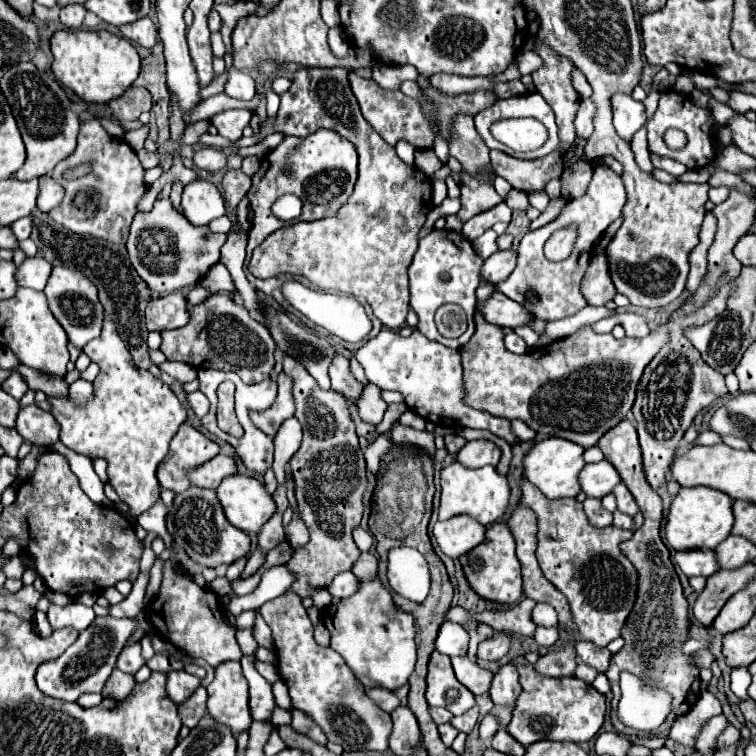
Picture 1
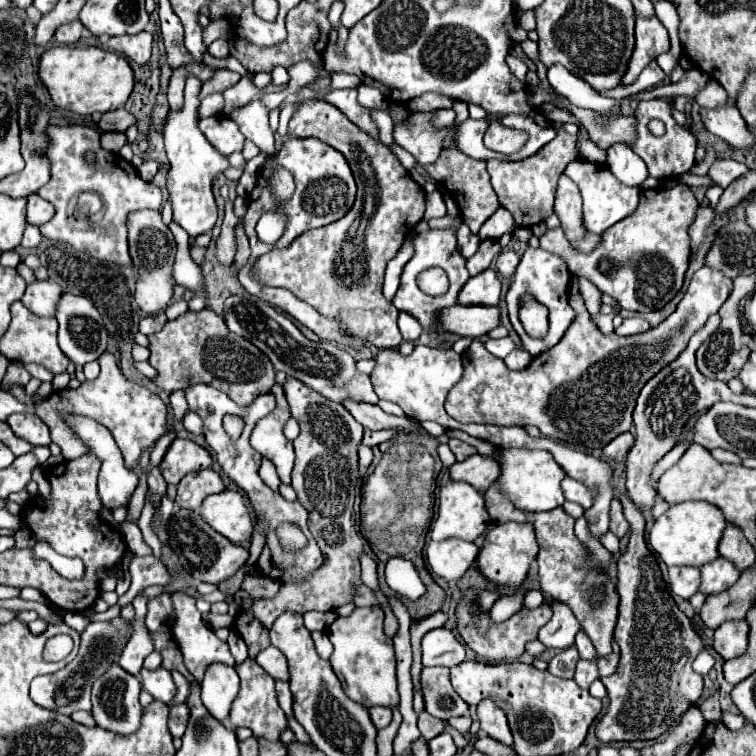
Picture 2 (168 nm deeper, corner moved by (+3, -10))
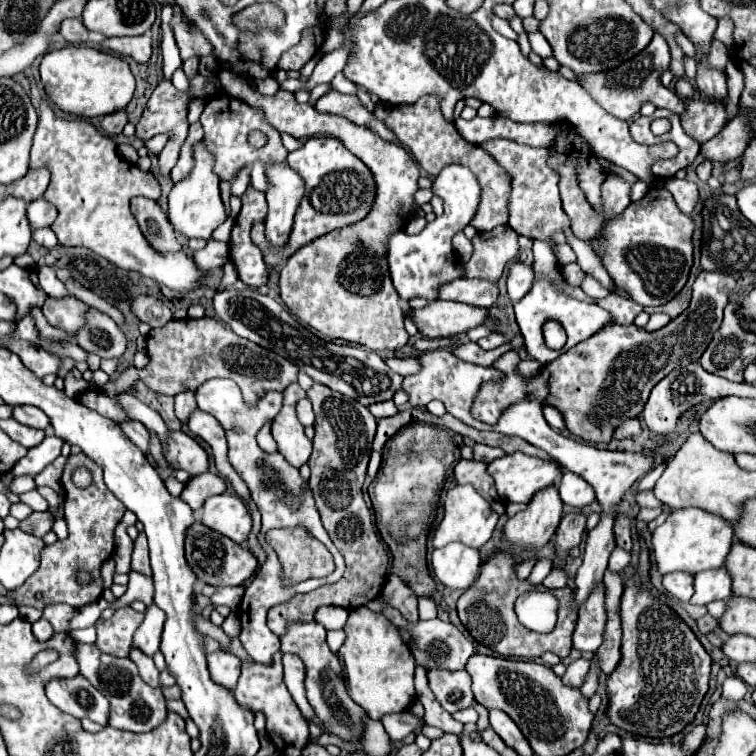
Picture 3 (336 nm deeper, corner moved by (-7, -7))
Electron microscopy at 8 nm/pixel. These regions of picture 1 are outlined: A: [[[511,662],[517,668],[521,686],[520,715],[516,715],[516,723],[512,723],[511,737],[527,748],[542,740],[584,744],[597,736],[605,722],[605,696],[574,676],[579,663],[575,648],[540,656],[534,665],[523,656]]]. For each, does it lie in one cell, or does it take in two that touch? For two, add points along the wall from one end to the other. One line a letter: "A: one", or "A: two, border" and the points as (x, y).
A: two, border (533, 665), (532, 668), (536, 672), (546, 676), (573, 676)

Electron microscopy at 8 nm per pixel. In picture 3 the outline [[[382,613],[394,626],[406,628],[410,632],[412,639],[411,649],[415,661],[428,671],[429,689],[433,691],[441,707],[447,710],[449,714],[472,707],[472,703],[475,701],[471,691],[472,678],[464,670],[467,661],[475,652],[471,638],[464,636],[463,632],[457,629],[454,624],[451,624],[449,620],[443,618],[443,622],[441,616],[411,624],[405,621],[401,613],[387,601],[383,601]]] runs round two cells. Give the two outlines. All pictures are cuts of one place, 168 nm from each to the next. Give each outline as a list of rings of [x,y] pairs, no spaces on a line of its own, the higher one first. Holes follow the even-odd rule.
[[[383,601],[382,613],[394,626],[406,628],[410,632],[412,639],[411,649],[415,661],[427,671],[431,668],[443,668],[451,671],[463,670],[467,661],[475,652],[471,638],[464,636],[463,632],[457,629],[454,624],[451,624],[449,620],[443,618],[443,622],[441,616],[411,624],[405,621],[401,613],[396,608],[393,608],[393,605],[387,603],[387,601]]]
[[[431,668],[427,677],[429,689],[449,714],[472,707],[475,701],[471,691],[472,678],[466,670]]]

